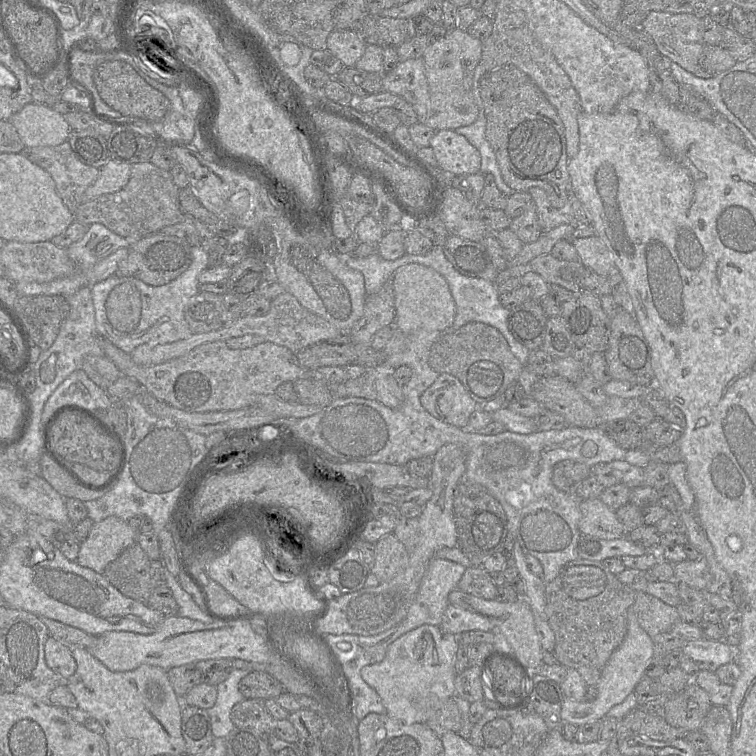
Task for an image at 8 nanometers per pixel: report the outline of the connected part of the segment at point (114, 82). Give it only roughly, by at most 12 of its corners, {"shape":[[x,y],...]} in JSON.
{"shape":[[123,61],[98,65],[100,98],[123,116],[155,123],[168,99]]}

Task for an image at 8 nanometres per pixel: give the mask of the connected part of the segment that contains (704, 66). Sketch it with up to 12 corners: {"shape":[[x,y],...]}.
{"shape":[[651,11],[641,29],[658,52],[712,78],[705,20]]}

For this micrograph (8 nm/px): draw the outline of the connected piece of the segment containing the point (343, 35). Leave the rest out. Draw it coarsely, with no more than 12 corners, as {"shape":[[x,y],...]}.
{"shape":[[333,30],[326,49],[355,67],[366,44],[356,30]]}

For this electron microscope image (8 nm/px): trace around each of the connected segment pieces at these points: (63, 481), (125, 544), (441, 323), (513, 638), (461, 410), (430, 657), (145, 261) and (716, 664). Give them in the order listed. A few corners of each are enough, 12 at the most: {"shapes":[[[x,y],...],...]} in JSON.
{"shapes":[[[40,458],[40,476],[64,499],[102,497],[76,484],[51,458]],[[127,521],[94,523],[76,562],[103,574],[137,542]],[[418,263],[392,276],[394,327],[441,331],[456,317],[444,277]],[[458,588],[449,604],[486,618],[526,666],[542,647],[528,603],[485,600]],[[439,374],[420,402],[432,416],[468,429],[479,407],[459,379]],[[421,625],[363,680],[386,714],[425,723],[455,693],[457,636]],[[172,235],[134,239],[116,275],[150,286],[177,279],[191,246]],[[685,641],[682,653],[712,672],[735,661],[724,641]]]}

